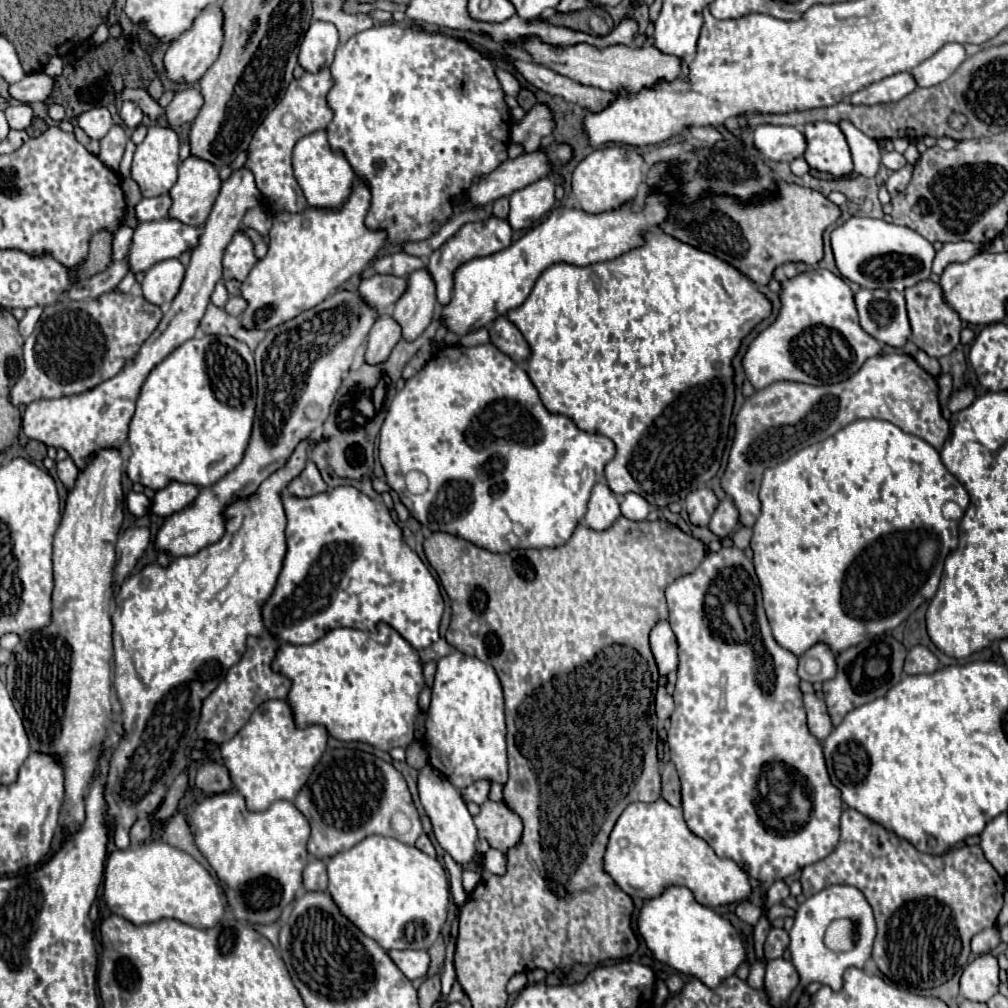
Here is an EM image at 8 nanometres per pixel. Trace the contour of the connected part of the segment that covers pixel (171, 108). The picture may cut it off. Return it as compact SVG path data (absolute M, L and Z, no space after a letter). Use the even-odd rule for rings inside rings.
M196 87L182 89L174 95L170 105L166 107L166 121L174 129L182 127L198 115L200 107L202 107L202 95L198 93L198 89Z

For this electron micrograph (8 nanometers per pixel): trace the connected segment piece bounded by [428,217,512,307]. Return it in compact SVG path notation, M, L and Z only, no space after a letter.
M490 217L484 223L466 223L464 227L460 227L460 231L450 241L446 241L438 251L434 251L430 255L430 261L428 261L428 271L436 283L438 305L446 307L450 303L452 289L454 289L454 271L460 265L464 265L466 261L472 261L476 257L488 257L488 255L502 251L504 247L510 245L510 239L512 239L512 229L510 229L508 221L496 219L496 217Z

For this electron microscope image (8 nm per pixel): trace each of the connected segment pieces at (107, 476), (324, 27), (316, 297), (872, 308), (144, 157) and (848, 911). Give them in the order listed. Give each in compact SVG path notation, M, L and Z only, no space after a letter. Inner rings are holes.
M108 449L96 453L94 461L78 475L76 487L66 499L62 523L54 535L54 593L52 593L52 623L34 633L30 639L22 639L12 651L12 659L6 669L6 687L18 709L32 751L54 753L66 767L66 827L76 827L84 821L84 789L94 777L96 757L100 747L118 747L124 737L122 723L116 725L112 713L112 569L114 569L114 545L122 525L124 493L122 493L122 459L120 451Z
M314 21L300 45L298 63L304 71L318 73L320 69L332 65L336 47L338 47L338 29L332 23Z
M356 181L348 203L340 211L308 207L304 213L296 215L274 215L268 253L240 285L240 297L248 303L246 311L240 315L242 327L270 331L322 303L354 273L360 273L386 243L386 233L364 227L368 207L370 191Z
M860 289L856 295L860 327L890 347L902 349L912 335L904 295L884 289Z
M150 127L146 139L136 145L136 153L132 159L132 169L130 175L132 179L138 183L142 197L158 197L158 195L166 195L170 191L170 187L176 183L176 175L178 175L178 135L170 129L170 127Z
M830 885L822 889L820 893L808 897L798 909L794 917L794 927L790 929L790 953L792 953L792 963L798 969L800 975L800 987L818 981L822 985L832 987L834 991L842 989L842 975L848 967L858 967L862 969L864 963L872 955L872 945L876 937L876 921L870 903L866 901L864 893L856 887L850 885ZM834 919L852 919L858 923L858 941L850 951L830 951L824 945L824 935L828 925Z

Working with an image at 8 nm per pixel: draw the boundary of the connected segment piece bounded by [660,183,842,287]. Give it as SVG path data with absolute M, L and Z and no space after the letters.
M778 183L778 197L770 201L754 201L754 205L738 205L734 197L706 197L690 207L674 205L670 221L660 229L680 241L712 253L736 269L740 269L756 285L768 287L774 269L784 263L816 265L824 257L822 233L842 215L840 207L818 191Z

